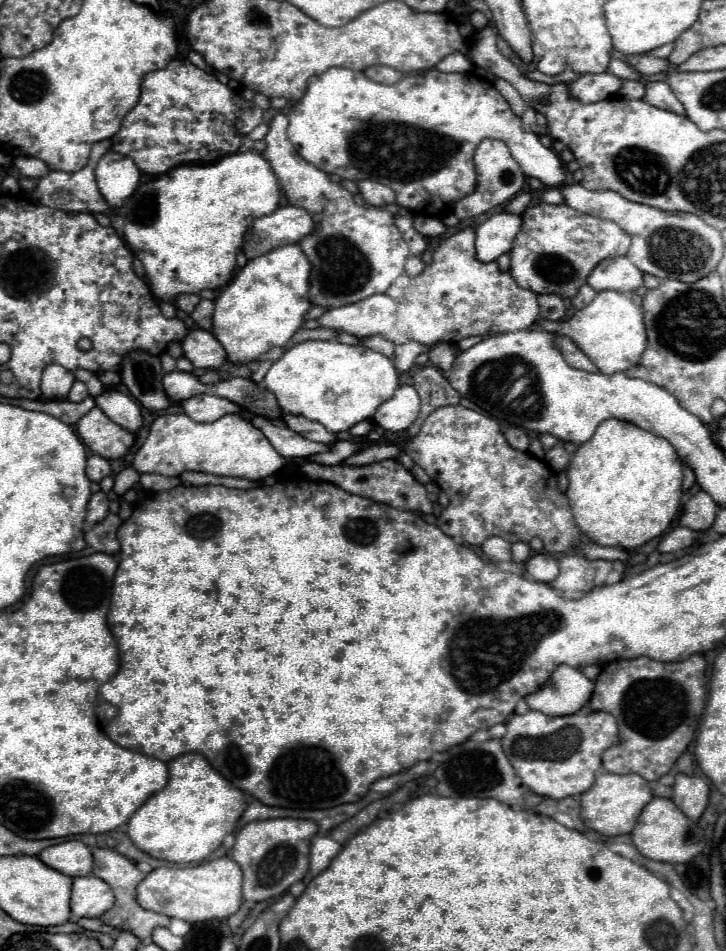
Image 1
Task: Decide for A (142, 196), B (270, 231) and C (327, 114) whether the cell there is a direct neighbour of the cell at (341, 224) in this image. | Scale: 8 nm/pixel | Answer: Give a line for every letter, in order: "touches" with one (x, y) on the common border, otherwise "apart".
A: touches (274, 172)
B: touches (309, 213)
C: touches (298, 151)

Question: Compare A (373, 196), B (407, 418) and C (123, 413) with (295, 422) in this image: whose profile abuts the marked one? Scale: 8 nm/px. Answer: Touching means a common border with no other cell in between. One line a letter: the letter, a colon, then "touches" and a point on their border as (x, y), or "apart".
A: apart
B: apart
C: apart

